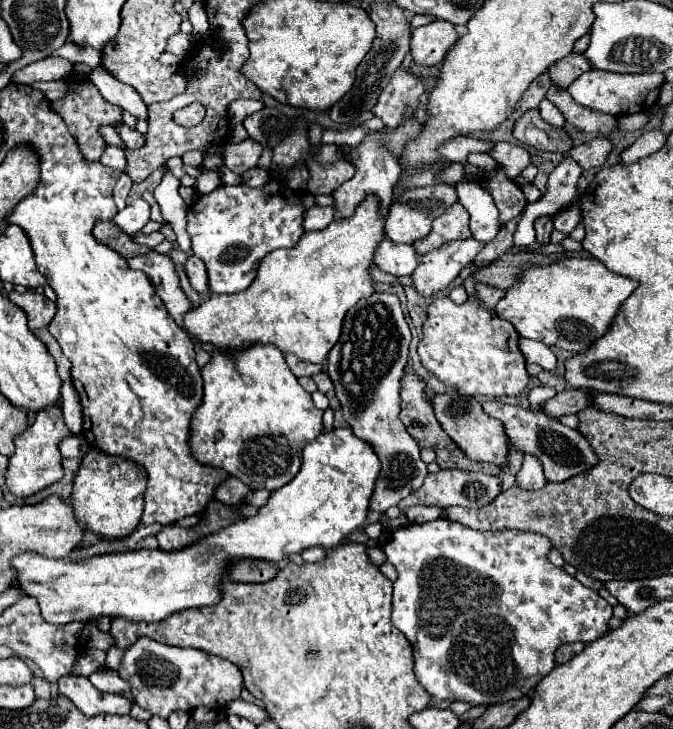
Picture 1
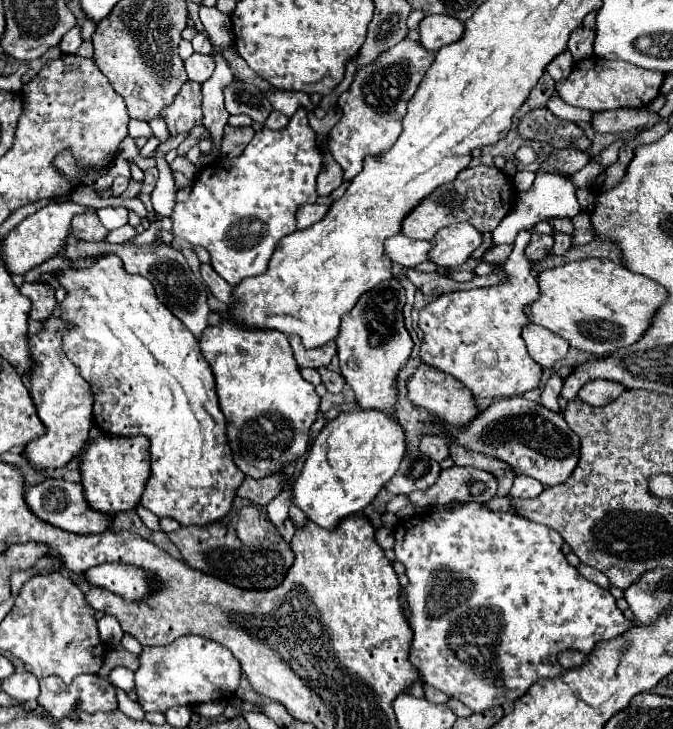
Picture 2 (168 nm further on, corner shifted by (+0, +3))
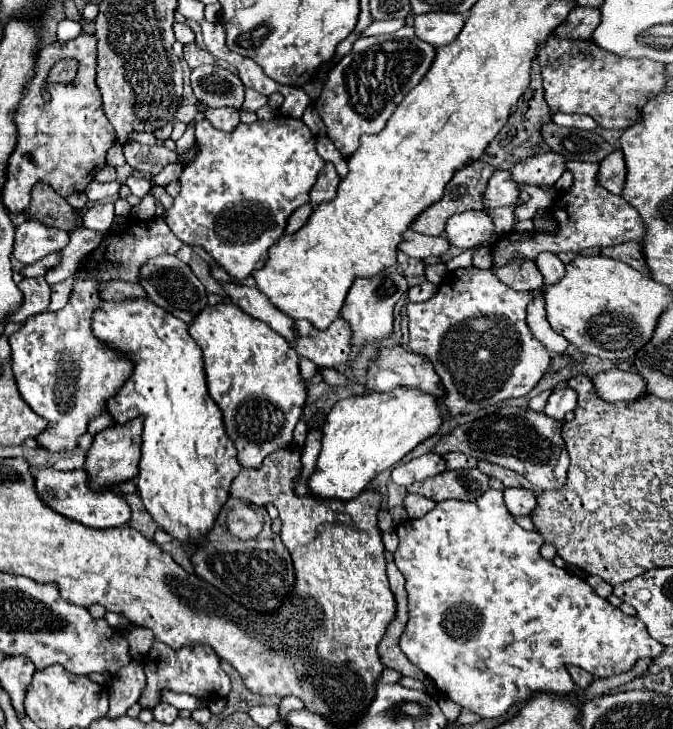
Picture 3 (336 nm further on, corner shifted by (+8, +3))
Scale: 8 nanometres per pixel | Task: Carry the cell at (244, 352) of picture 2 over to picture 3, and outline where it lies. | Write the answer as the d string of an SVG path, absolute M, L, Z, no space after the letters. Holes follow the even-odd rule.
M219 303L215 307L205 307L199 317L191 323L189 335L203 351L205 375L209 385L209 395L223 411L223 421L229 439L237 447L237 461L241 467L261 467L263 459L273 451L287 449L293 439L293 429L301 419L303 405L307 399L307 385L299 375L299 357L289 347L289 343L275 333L263 321L243 313L233 303Z

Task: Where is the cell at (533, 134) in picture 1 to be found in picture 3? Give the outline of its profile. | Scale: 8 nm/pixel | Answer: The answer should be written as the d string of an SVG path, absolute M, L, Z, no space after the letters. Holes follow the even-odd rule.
M553 121L541 127L541 135L551 151L565 155L569 161L595 161L601 163L613 147L593 131L559 127Z

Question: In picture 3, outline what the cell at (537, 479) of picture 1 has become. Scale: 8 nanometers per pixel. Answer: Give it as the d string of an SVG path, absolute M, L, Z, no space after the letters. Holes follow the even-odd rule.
M513 487L513 489L503 489L505 505L513 515L529 515L535 507L535 493L529 489Z

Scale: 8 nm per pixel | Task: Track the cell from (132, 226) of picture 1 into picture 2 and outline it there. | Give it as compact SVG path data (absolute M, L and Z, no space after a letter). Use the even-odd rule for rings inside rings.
M105 207L105 209L99 209L97 215L99 215L101 223L103 223L109 231L127 225L127 209L125 209L125 207Z

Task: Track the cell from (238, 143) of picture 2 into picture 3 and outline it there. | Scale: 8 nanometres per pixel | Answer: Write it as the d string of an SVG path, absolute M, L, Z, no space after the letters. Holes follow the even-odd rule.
M223 107L223 109L207 109L205 117L215 129L227 131L227 133L233 131L237 127L237 123L239 123L239 111L237 109L227 109L227 107Z

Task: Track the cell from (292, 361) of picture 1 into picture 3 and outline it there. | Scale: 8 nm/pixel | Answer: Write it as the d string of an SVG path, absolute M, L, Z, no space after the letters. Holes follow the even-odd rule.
M343 319L333 321L325 331L313 329L309 321L295 321L295 329L297 341L293 341L291 347L299 351L299 357L313 361L317 367L337 367L347 363L351 331Z

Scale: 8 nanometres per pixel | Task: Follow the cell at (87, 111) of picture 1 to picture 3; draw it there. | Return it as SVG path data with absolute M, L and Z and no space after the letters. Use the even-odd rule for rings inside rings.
M81 33L77 39L65 45L53 43L39 51L33 69L35 73L29 79L29 85L23 91L23 99L15 111L17 145L9 157L9 169L1 191L1 201L11 215L27 211L33 185L45 183L61 197L69 197L77 191L85 191L87 183L105 167L105 155L115 143L115 131L105 117L101 93L95 85L95 47L95 35ZM65 57L79 61L75 83L57 83L43 89L49 69Z

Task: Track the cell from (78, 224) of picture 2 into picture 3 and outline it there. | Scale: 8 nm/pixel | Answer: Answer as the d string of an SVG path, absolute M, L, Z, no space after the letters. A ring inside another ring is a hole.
M47 185L33 187L33 201L25 211L25 215L35 217L45 225L63 229L67 233L81 227L81 213L79 211L73 213L73 207Z

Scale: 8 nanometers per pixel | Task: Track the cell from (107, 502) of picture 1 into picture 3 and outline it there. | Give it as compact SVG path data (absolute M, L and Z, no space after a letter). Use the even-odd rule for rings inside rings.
M137 417L127 425L111 425L105 431L95 435L93 445L87 451L87 459L83 465L83 469L89 477L87 485L93 491L111 489L119 483L131 481L137 475L137 465L139 465L139 457L141 457L141 433L143 433L143 419Z

